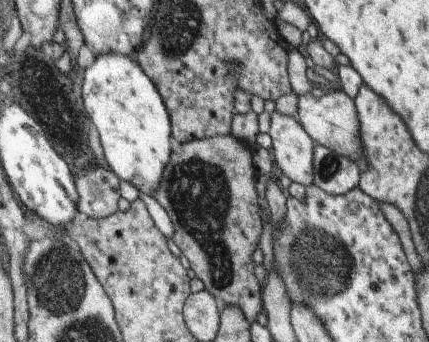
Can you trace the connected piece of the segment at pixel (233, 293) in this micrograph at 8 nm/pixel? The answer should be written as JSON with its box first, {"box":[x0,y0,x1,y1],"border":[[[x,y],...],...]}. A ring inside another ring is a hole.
{"box":[151,133,262,325],"border":[[[230,133],[191,140],[181,145],[180,151],[171,152],[163,168],[158,186],[151,197],[168,214],[174,233],[172,242],[178,247],[186,268],[203,284],[203,291],[220,298],[224,304],[237,306],[244,320],[250,325],[261,312],[262,285],[253,275],[251,254],[257,247],[261,234],[260,209],[255,191],[255,169],[251,163],[250,146],[236,140]]]}

